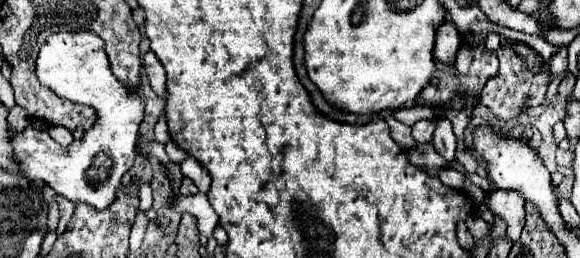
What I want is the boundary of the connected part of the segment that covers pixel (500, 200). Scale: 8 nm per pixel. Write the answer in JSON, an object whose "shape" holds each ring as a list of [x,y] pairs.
{"shape":[[[496,189],[488,199],[486,207],[496,213],[508,225],[508,237],[516,241],[524,227],[524,197],[514,189]]]}

